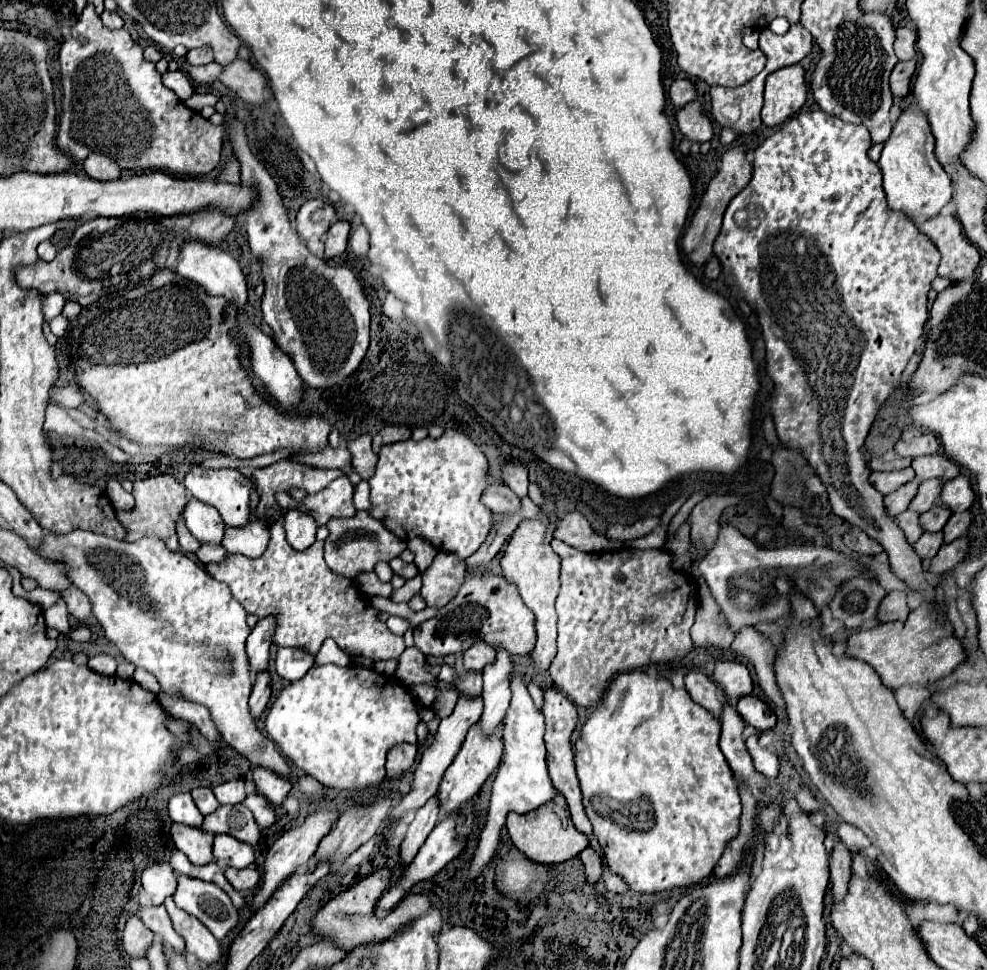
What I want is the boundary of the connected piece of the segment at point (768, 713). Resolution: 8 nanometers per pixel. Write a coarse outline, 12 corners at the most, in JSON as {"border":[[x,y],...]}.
{"border":[[739,699],[737,711],[747,725],[767,731],[777,721],[765,701]]}

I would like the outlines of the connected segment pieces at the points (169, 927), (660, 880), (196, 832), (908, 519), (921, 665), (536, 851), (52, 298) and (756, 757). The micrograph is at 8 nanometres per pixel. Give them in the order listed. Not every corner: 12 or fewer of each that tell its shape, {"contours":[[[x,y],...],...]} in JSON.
{"contours":[[[165,905],[139,909],[139,919],[175,953],[185,941],[175,933]],[[619,673],[575,741],[611,873],[713,873],[741,801],[719,719]],[[173,823],[175,847],[193,865],[207,865],[211,833]],[[903,511],[895,517],[909,545],[921,537],[919,515]],[[941,599],[851,635],[847,655],[893,691],[967,657]],[[559,791],[509,813],[513,845],[531,861],[569,861],[587,847]],[[61,293],[43,295],[43,315],[53,319],[61,313],[65,297]],[[747,737],[745,745],[755,769],[775,779],[779,773],[777,755],[759,747],[757,737]]]}

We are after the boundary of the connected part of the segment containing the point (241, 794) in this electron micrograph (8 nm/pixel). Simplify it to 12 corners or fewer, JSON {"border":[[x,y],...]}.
{"border":[[241,779],[213,789],[221,805],[237,805],[247,795]]}

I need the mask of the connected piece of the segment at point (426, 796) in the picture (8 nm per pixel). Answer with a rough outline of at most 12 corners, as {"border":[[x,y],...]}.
{"border":[[459,697],[439,723],[415,769],[411,791],[395,803],[387,825],[437,793],[467,731],[481,717],[481,697]]}

